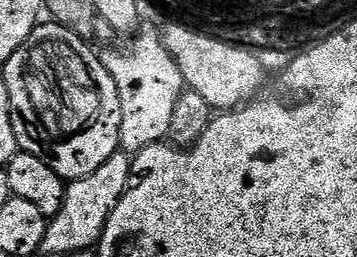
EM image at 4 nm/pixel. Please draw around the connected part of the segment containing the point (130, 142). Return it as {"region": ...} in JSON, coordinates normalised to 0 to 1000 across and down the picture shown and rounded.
{"region":[[[387,125],[356,163],[364,167],[333,195],[289,206],[283,233],[314,296],[336,374],[342,463],[331,564],[350,595],[373,607],[406,568],[451,556],[465,537],[493,389],[515,358],[515,323],[499,241],[482,233],[440,128]]]}

